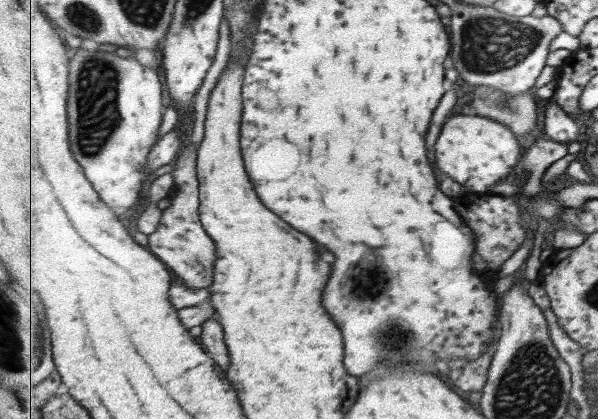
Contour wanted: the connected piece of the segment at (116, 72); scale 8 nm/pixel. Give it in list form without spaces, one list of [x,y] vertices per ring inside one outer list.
[[[79,48],[72,57],[72,96],[70,96],[70,102],[68,102],[68,114],[70,114],[71,128],[71,149],[74,153],[76,160],[83,165],[84,172],[86,173],[88,180],[91,181],[93,187],[99,192],[99,197],[106,203],[110,208],[123,217],[130,214],[130,210],[134,210],[134,206],[142,200],[142,196],[146,193],[144,186],[150,183],[153,179],[154,174],[151,171],[149,159],[151,156],[152,149],[155,147],[158,139],[158,132],[160,132],[160,124],[162,124],[162,116],[164,116],[164,91],[165,84],[160,82],[160,76],[158,71],[142,66],[135,57],[122,58],[112,52],[98,52],[98,50],[84,50]]]

